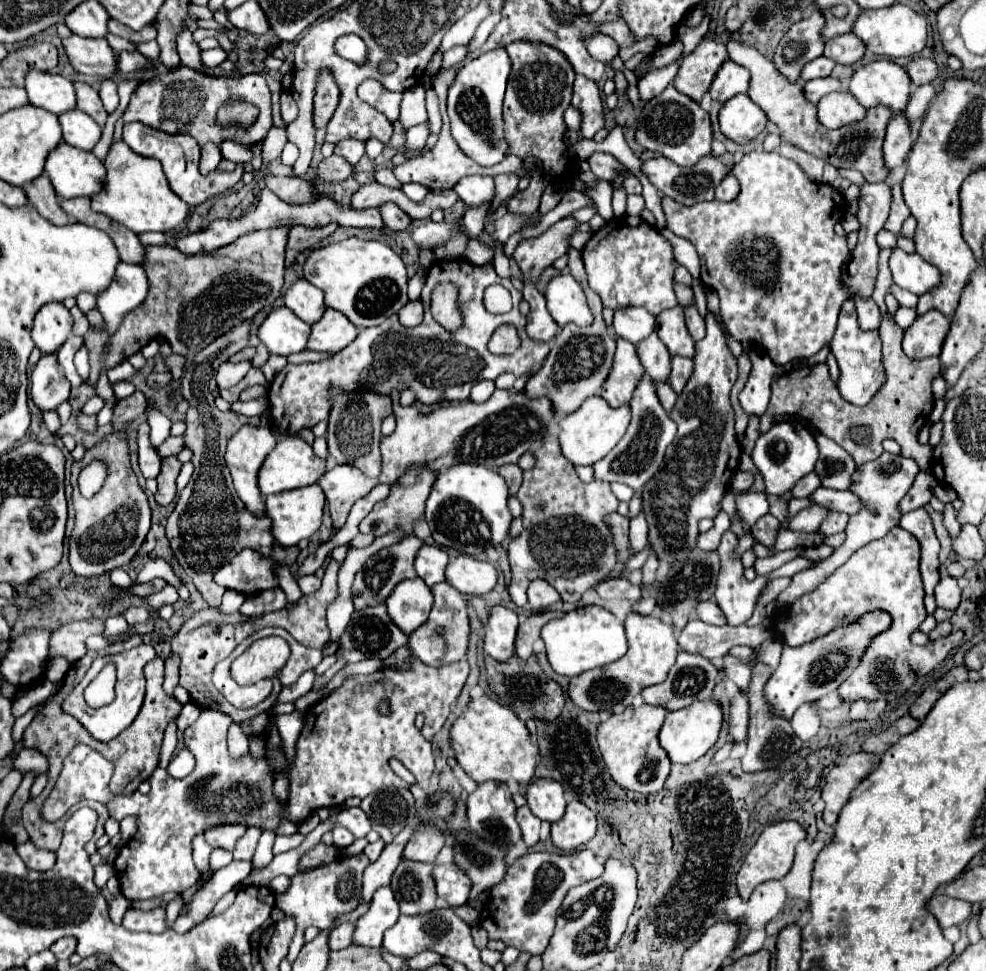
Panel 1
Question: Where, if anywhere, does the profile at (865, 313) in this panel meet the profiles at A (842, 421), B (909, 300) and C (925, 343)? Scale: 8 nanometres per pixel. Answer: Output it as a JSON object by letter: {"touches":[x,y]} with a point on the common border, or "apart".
{"A":{"touches":[879,310]},"B":"apart","C":"apart"}

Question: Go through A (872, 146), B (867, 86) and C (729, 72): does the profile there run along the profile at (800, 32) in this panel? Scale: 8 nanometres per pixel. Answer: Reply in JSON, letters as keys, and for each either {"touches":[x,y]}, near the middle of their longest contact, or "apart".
{"A":{"touches":[782,73]},"B":"apart","C":"apart"}

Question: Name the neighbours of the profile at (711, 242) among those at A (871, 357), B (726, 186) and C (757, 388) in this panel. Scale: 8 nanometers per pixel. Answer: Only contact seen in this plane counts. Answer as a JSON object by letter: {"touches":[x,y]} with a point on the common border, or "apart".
{"A":{"touches":[837,320]},"B":{"touches":[736,194]},"C":{"touches":[763,350]}}

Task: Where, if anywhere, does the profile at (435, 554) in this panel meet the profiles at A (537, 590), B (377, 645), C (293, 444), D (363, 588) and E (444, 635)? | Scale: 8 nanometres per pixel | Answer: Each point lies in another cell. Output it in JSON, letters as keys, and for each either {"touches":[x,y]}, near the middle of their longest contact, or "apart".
{"A":"apart","B":"apart","C":"apart","D":{"touches":[415,559]},"E":{"touches":[438,583]}}

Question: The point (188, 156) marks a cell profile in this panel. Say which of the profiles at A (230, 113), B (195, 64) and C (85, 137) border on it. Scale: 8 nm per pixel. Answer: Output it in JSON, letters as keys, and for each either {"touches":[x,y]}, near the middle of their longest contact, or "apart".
{"A":"apart","B":"apart","C":"apart"}

